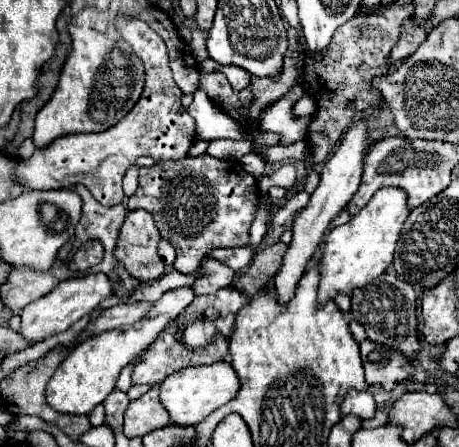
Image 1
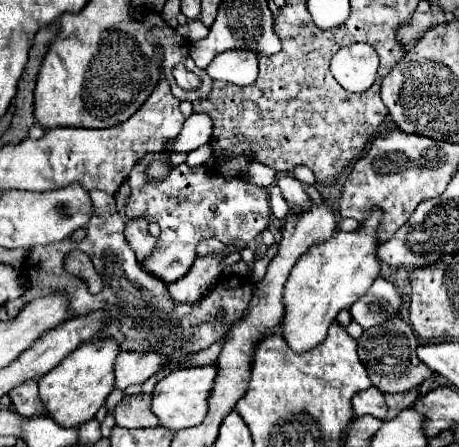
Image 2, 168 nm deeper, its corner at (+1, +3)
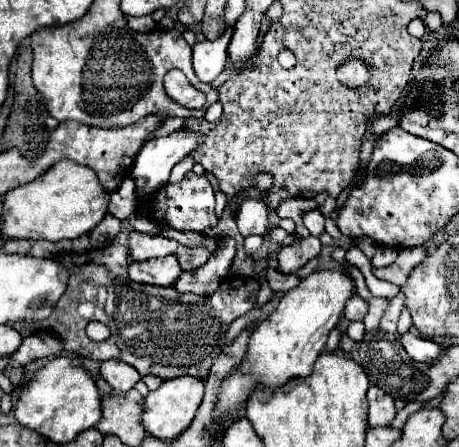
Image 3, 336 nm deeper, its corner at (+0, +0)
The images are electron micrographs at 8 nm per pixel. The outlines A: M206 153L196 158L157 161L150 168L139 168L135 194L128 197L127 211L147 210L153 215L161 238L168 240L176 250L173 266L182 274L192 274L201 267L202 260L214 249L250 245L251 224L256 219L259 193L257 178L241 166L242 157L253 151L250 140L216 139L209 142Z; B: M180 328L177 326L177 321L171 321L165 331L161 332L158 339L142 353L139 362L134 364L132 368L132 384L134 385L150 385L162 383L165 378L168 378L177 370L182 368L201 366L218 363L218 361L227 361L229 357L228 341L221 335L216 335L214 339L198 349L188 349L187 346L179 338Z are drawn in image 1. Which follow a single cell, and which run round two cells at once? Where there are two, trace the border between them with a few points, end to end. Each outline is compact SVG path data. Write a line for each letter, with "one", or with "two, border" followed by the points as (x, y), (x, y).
A: two, border (205, 154), (207, 153), (220, 159), (238, 161)
B: one

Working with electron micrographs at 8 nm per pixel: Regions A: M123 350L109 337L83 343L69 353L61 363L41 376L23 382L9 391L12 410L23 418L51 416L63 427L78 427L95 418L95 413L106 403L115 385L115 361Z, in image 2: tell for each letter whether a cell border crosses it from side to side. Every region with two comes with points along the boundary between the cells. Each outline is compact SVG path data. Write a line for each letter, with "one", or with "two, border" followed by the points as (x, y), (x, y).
A: two, border (37, 379), (37, 394), (48, 415)

